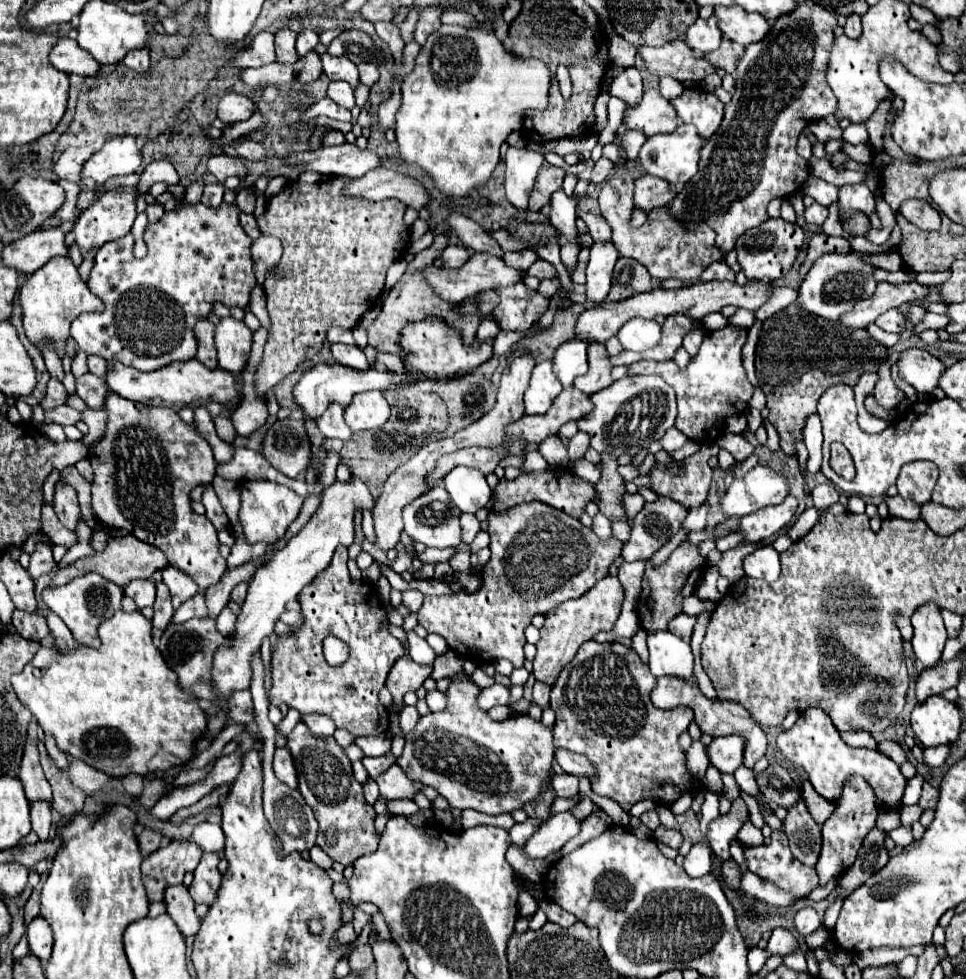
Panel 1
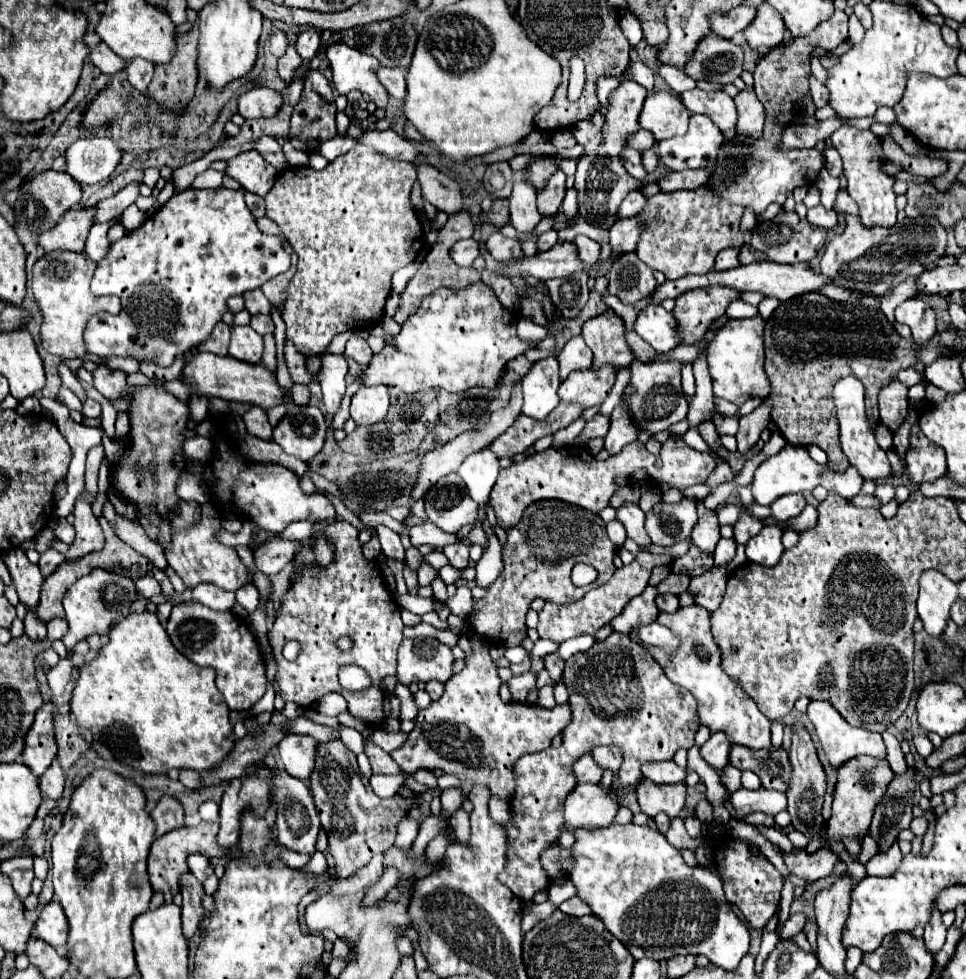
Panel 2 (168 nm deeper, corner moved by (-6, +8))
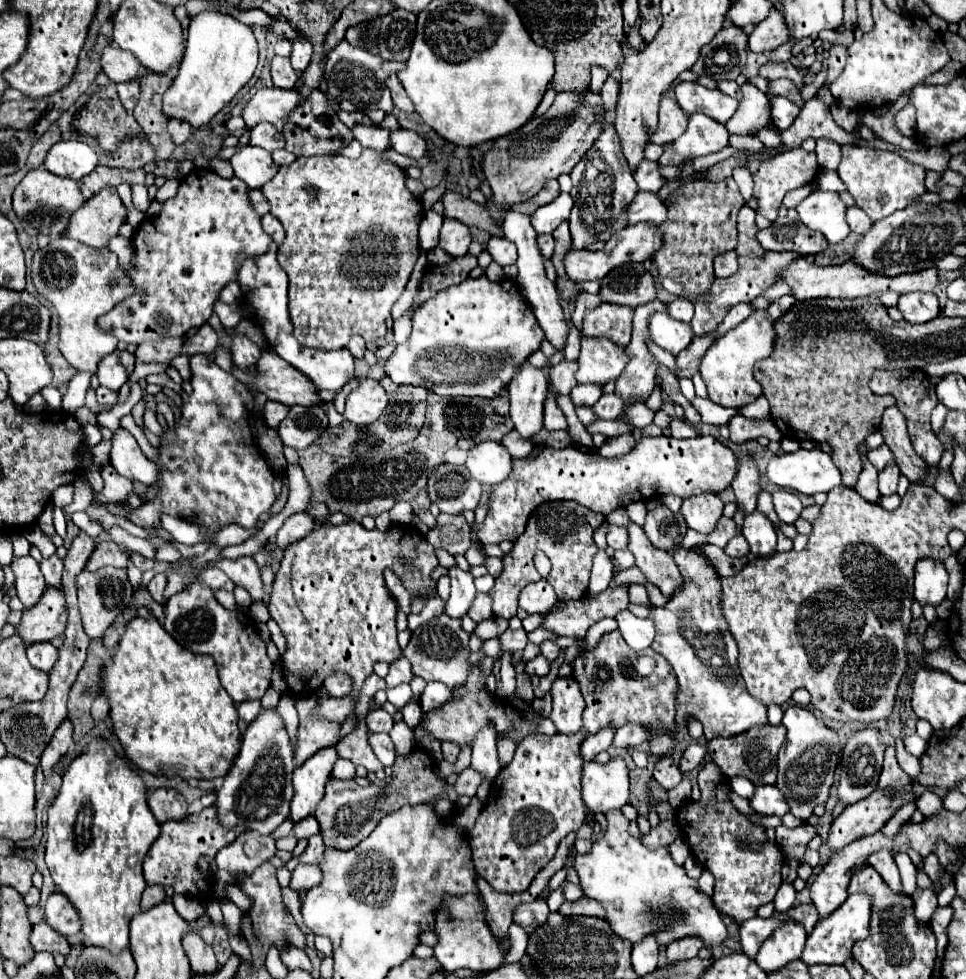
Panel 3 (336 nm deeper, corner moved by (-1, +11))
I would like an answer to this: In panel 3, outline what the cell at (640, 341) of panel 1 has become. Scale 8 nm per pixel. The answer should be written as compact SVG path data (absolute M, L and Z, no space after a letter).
M653 314L649 320L649 332L651 332L651 340L663 350L671 352L673 356L685 350L693 340L691 326L685 322L673 320L667 314Z

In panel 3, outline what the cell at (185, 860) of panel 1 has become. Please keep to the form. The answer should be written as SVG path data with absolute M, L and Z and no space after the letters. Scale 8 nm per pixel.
M209 806L199 814L189 814L183 820L171 820L161 824L161 836L155 840L143 862L147 884L163 884L163 886L171 886L177 894L185 894L193 898L201 898L201 896L209 898L211 884L207 884L203 872L197 868L197 862L201 856L215 858L215 854L223 846L229 846L241 832L245 832L243 826L227 830L219 822L215 806Z

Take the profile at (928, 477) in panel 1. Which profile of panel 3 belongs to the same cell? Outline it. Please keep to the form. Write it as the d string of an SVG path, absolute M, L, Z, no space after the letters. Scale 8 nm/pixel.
M879 368L875 370L875 374L871 376L871 382L869 382L869 388L871 392L875 394L893 394L895 400L897 400L897 408L901 410L901 414L905 416L907 420L907 430L909 430L909 438L913 442L913 448L915 452L931 466L939 464L941 460L941 454L943 454L943 444L939 442L939 438L935 438L933 430L931 430L931 410L939 404L937 400L937 394L935 394L935 384L929 380L929 376L923 372L923 370L905 370L905 368L899 368L899 370L885 370L885 368Z

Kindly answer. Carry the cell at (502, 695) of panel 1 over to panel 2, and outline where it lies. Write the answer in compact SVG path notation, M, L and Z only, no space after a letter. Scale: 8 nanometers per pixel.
M530 671L506 681L506 685L512 693L512 701L526 701L526 695L534 687L534 683L536 683L536 675L530 673Z

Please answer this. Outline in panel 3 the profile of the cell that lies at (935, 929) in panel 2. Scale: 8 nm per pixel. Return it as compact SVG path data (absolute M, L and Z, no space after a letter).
M917 888L913 894L913 900L915 900L915 916L921 922L929 922L935 908L937 908L937 894L933 890Z

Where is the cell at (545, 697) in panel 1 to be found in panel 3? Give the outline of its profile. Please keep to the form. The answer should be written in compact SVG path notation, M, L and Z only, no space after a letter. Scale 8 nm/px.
M545 640L545 642L541 644L541 654L543 654L549 662L553 662L553 660L559 656L559 646L557 646L557 642Z

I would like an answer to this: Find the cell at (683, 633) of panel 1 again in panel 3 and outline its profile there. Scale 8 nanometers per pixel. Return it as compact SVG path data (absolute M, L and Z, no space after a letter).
M675 548L673 558L683 576L683 588L671 594L671 600L661 608L647 604L629 604L629 610L639 618L649 618L655 624L655 642L651 648L665 656L673 666L677 678L677 726L685 728L685 716L695 716L703 728L705 738L735 736L755 724L767 724L767 706L747 694L737 666L737 644L727 632L723 612L719 610L719 582L721 576L709 560L693 548Z

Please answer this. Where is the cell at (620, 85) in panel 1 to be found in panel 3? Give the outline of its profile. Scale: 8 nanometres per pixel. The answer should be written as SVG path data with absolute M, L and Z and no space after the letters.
M611 124L605 126L601 136L595 140L591 150L583 156L583 160L571 172L573 180L573 210L569 218L569 230L575 250L589 250L591 244L607 242L615 230L623 230L627 226L625 210L633 202L639 188L627 168L627 162L621 154L621 144L615 128Z

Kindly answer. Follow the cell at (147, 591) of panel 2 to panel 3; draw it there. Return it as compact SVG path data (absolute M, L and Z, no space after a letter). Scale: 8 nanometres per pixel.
M157 574L157 576L147 584L149 594L151 594L151 598L153 598L155 602L163 602L163 600L165 600L165 584L167 584L165 574Z

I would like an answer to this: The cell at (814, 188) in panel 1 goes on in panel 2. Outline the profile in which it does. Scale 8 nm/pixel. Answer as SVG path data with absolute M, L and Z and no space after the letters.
M840 189L836 195L836 203L834 203L834 211L836 213L850 213L856 215L856 203L852 201L852 197L848 195L846 189Z

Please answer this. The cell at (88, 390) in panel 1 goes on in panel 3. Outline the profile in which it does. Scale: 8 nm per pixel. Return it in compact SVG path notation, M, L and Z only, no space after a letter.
M115 350L99 362L97 378L99 378L101 386L119 390L129 380L133 368L135 368L135 356L127 350Z

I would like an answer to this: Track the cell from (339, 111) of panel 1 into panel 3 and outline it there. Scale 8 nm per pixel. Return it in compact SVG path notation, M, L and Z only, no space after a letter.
M340 110L338 112L338 118L350 129L352 129L356 124L368 124L373 125L370 118L362 113L347 112Z

